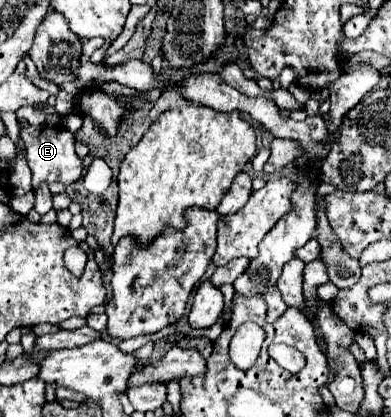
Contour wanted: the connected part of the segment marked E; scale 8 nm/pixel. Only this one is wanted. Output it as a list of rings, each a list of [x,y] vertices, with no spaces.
[[[41,123],[37,127],[25,125],[21,129],[21,139],[27,145],[27,163],[33,173],[33,185],[51,183],[51,181],[61,181],[65,185],[71,185],[81,177],[83,163],[75,153],[73,133],[69,133],[65,127],[49,125],[49,123]]]

